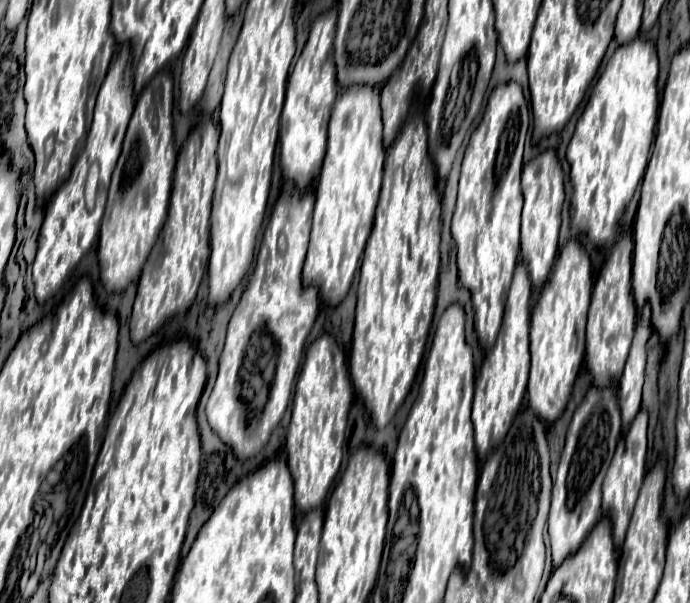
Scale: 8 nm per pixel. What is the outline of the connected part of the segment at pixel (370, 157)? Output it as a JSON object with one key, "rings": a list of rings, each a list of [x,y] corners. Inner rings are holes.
{"rings":[[[353,84],[337,96],[331,110],[327,154],[315,188],[311,240],[303,268],[303,282],[317,286],[321,300],[331,306],[337,306],[349,292],[373,226],[385,158],[381,144],[379,90],[381,86]]]}

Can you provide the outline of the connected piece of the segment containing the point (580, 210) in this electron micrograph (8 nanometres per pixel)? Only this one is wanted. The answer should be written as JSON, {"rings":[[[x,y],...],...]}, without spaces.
{"rings":[[[635,38],[619,46],[593,86],[567,146],[567,160],[579,162],[571,174],[575,184],[571,198],[573,226],[589,228],[589,236],[597,246],[613,242],[623,208],[645,174],[659,110],[657,72],[657,50],[651,40]]]}

